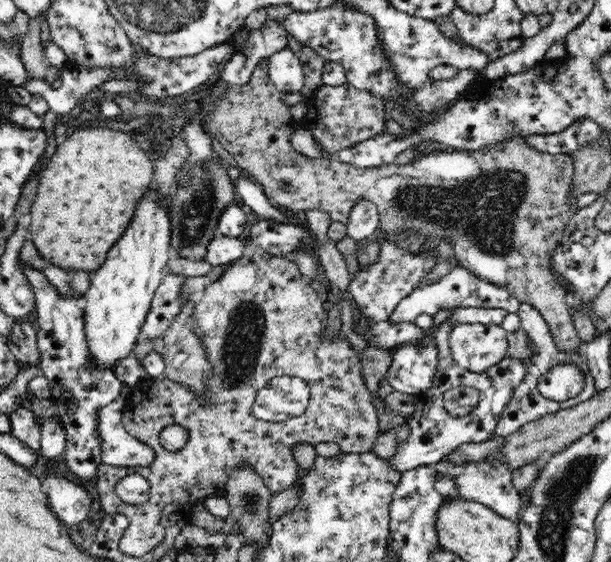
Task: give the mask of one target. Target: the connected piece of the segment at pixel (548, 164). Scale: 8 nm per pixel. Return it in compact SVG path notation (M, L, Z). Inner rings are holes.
M269 59L260 61L251 78L244 85L227 85L226 91L203 115L206 131L216 137L233 154L242 171L251 174L274 205L293 212L320 209L331 215L332 221L345 224L354 204L361 199L376 204L380 214L379 227L392 233L416 229L431 238L448 238L458 266L466 267L472 275L487 283L504 287L521 303L536 308L547 322L553 341L564 353L579 351L582 339L578 336L563 285L553 274L553 256L562 239L568 221L576 213L577 204L572 185L575 174L570 154L552 154L534 149L525 137L515 137L488 149L487 152L468 152L448 149L435 155L425 155L408 165L395 162L382 167L360 169L340 161L337 156L309 158L296 151L289 142L294 129L289 107L280 97L283 92L272 83L268 73Z

